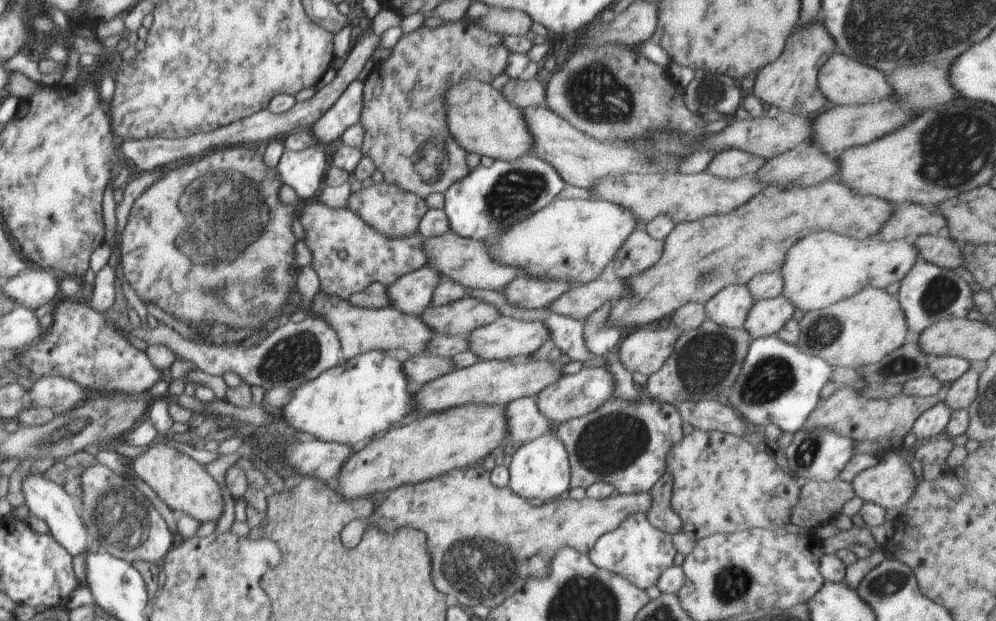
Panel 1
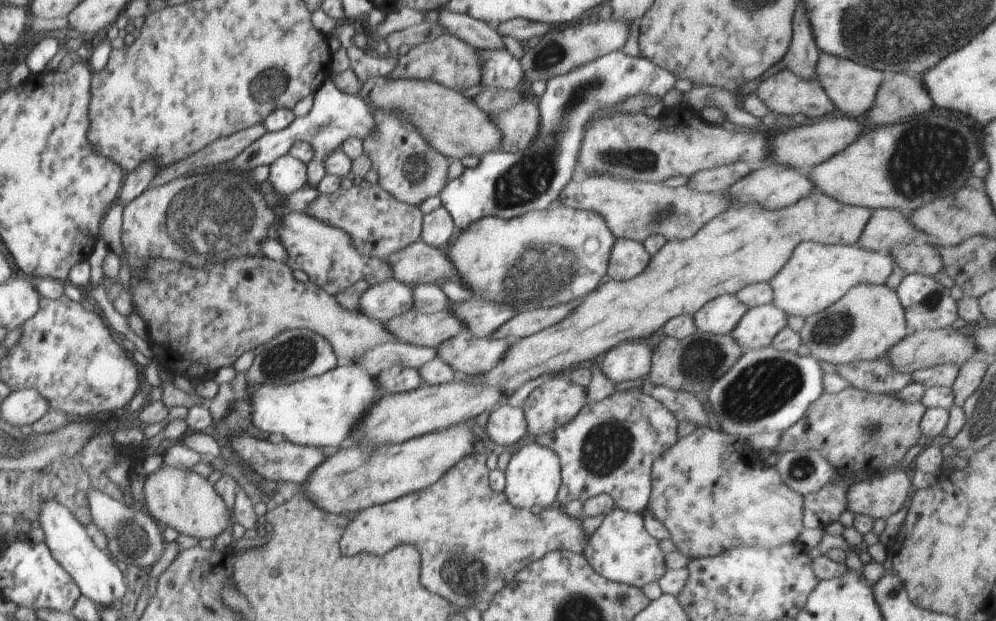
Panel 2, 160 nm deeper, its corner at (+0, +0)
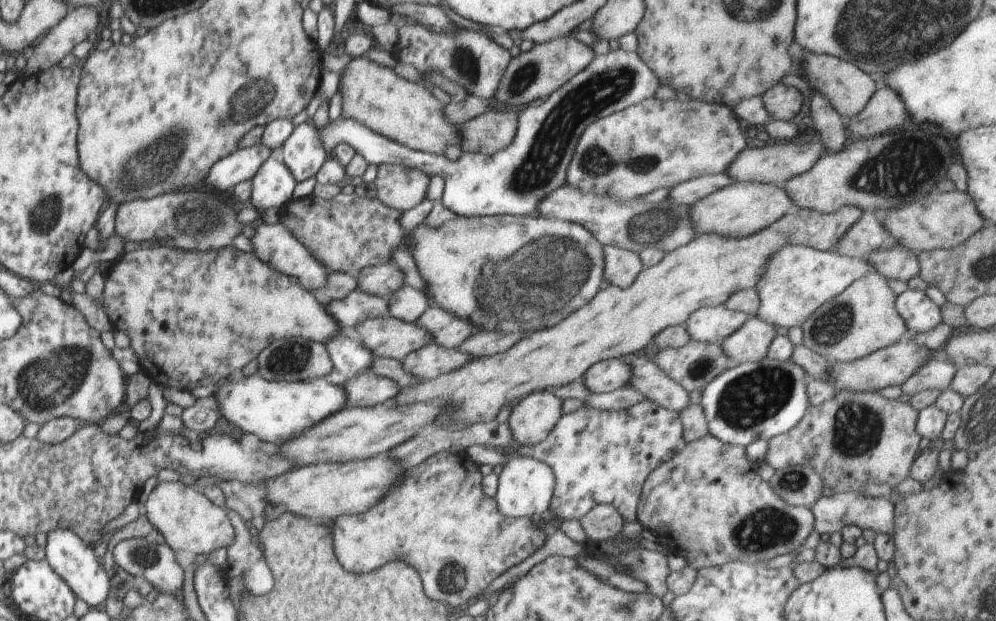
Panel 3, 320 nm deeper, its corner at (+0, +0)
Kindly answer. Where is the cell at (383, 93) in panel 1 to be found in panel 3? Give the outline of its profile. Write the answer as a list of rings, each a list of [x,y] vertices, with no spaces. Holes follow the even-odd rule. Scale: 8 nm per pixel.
[[[378,164],[375,179],[377,198],[388,208],[406,211],[426,198],[431,177],[422,170],[402,164]]]

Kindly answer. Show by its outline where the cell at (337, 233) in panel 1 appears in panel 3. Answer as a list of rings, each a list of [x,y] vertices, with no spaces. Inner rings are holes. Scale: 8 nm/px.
[[[255,221],[255,230],[256,234],[250,239],[252,246],[254,246],[253,254],[256,254],[264,264],[276,268],[278,272],[288,277],[295,276],[306,290],[314,291],[326,286],[328,274],[332,274],[332,271],[328,270],[324,264],[320,264],[308,252],[308,248],[300,240],[296,240],[294,232],[290,232],[281,221],[278,224],[266,224]]]

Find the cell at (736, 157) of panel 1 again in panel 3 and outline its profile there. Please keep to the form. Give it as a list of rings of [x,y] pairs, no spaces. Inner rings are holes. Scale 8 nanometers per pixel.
[[[725,173],[700,176],[670,189],[670,202],[693,206],[698,200],[732,184],[735,182]]]

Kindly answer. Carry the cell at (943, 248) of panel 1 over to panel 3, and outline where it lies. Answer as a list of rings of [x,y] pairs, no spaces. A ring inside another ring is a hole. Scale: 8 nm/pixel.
[[[901,245],[876,250],[868,256],[867,262],[886,280],[908,282],[920,274],[918,254]]]

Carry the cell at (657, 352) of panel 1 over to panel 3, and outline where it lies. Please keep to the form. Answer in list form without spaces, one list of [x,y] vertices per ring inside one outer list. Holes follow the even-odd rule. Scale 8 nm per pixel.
[[[625,356],[612,358],[594,364],[582,377],[586,388],[592,393],[612,392],[630,384],[632,368]]]

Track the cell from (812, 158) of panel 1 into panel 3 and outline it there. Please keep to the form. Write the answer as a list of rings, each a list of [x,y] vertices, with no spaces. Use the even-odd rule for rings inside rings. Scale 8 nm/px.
[[[736,181],[735,184],[698,200],[692,206],[690,220],[694,237],[700,234],[720,234],[726,238],[744,238],[757,234],[794,208],[790,197],[783,185]]]

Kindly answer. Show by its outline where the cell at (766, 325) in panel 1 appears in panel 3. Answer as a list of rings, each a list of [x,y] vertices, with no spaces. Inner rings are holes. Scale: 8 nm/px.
[[[752,315],[722,342],[722,350],[726,356],[730,356],[733,364],[758,362],[767,357],[768,348],[776,336],[776,326]]]

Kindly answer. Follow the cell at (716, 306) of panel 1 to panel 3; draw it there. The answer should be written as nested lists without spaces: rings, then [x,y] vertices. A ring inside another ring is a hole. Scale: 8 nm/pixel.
[[[725,305],[703,307],[689,316],[686,325],[691,340],[722,343],[750,316]]]

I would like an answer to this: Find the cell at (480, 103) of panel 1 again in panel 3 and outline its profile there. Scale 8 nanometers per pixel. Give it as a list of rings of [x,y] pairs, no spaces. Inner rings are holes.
[[[366,56],[354,57],[339,78],[344,118],[358,120],[372,132],[382,134],[415,152],[444,157],[448,146],[462,146],[460,126],[450,124],[444,116],[444,104],[426,86],[400,78],[392,69],[369,60]]]

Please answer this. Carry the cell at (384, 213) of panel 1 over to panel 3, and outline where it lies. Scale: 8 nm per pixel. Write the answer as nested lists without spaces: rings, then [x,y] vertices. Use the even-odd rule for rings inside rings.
[[[340,192],[330,200],[311,195],[302,200],[289,201],[280,210],[280,221],[328,270],[356,274],[365,267],[387,264],[392,252],[407,242],[408,232],[400,222],[403,213],[388,208],[377,197]]]

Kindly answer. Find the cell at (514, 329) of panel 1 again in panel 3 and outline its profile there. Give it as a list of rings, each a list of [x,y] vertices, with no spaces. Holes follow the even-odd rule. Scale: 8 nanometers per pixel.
[[[431,343],[420,350],[414,350],[402,360],[402,368],[412,374],[416,380],[431,380],[462,368],[472,360],[470,354],[460,352],[458,348],[446,350],[444,346]]]

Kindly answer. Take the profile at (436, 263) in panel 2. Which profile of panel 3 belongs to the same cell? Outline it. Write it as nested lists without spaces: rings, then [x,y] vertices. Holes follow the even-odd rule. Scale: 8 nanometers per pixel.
[[[391,261],[387,264],[365,267],[355,275],[357,288],[374,296],[389,298],[404,286],[404,274]]]

